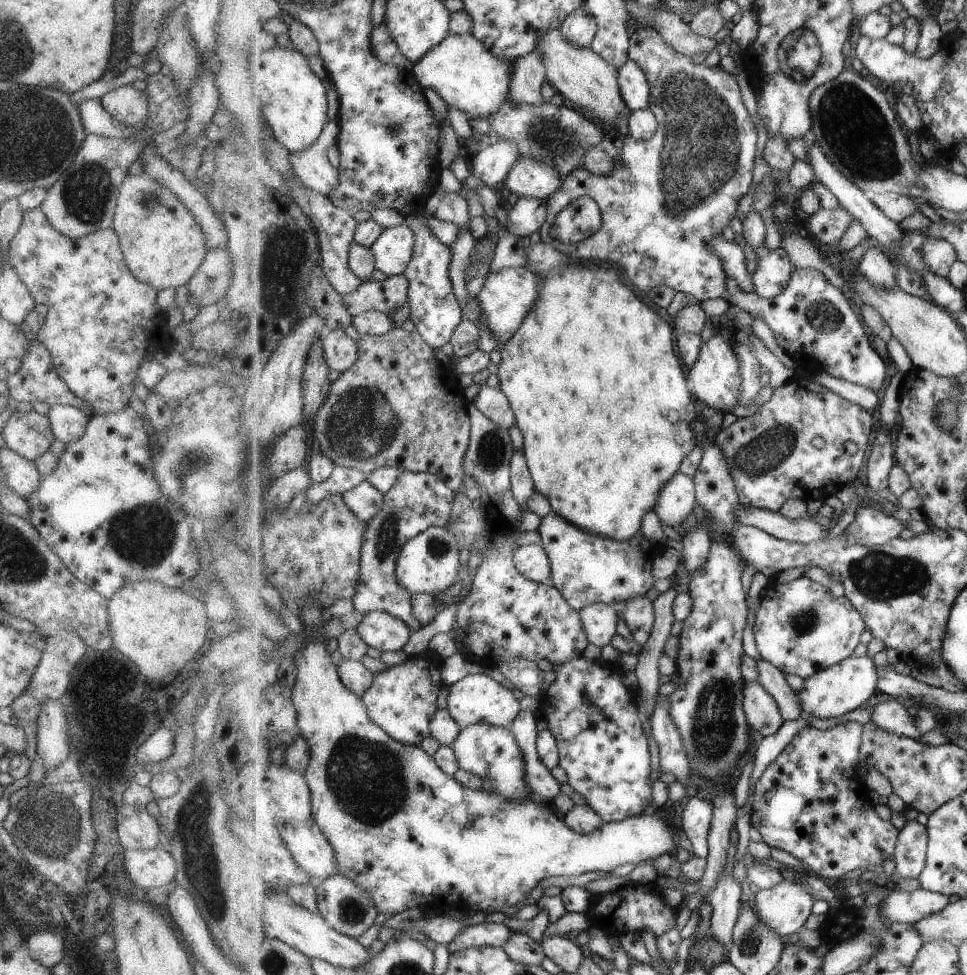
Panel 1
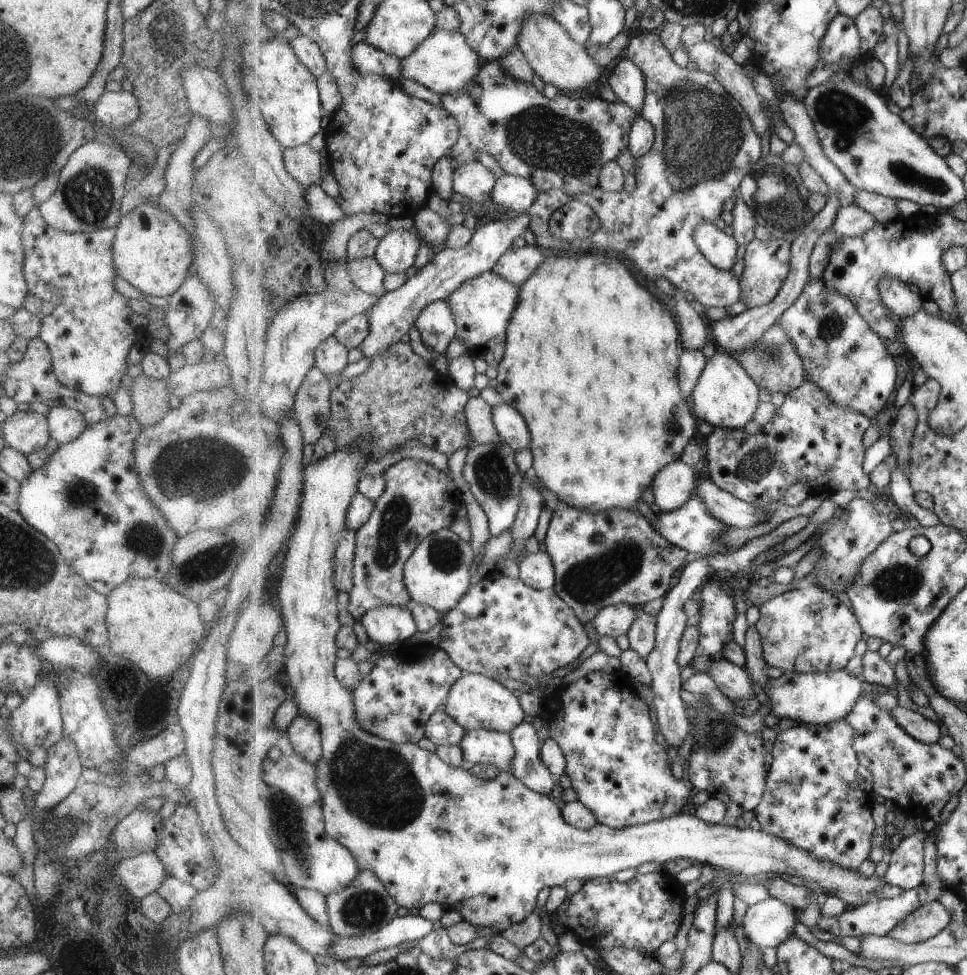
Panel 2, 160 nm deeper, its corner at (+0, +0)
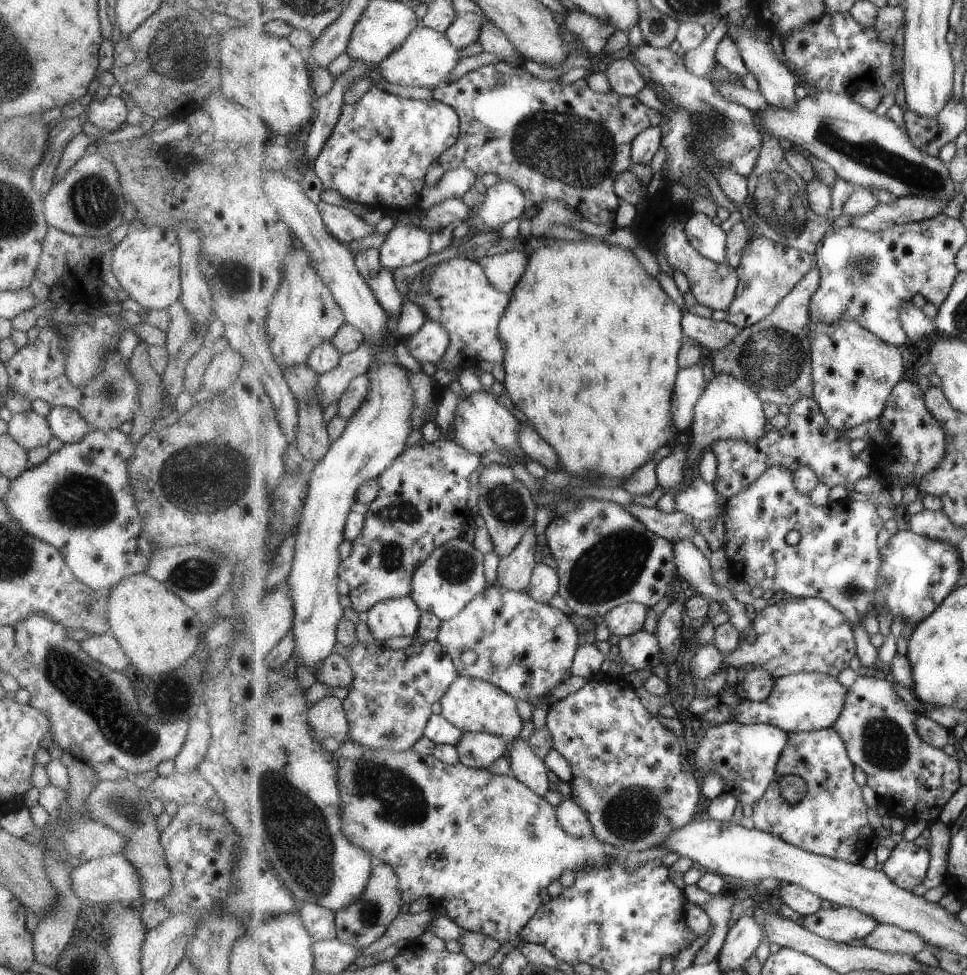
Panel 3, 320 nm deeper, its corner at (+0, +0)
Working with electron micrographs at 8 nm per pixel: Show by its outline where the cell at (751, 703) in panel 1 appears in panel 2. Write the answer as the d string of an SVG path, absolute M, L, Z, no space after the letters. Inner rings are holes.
M727 658L718 660L718 663L714 664L714 670L708 674L720 692L732 702L753 698L756 695L753 690L753 678L749 678L748 670Z

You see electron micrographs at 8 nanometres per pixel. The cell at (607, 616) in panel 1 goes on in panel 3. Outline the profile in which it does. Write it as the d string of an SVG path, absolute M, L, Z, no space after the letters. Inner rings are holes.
M627 603L611 610L604 621L612 634L625 638L638 633L645 626L647 614L649 607L646 604Z

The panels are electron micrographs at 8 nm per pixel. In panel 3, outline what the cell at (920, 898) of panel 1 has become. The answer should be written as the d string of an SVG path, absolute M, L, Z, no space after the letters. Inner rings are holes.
M829 907L804 917L801 925L823 938L849 944L859 938L864 939L879 924L879 921L860 910L851 907Z

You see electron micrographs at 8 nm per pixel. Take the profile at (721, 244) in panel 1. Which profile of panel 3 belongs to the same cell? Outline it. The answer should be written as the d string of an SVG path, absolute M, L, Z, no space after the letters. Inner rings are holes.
M693 212L686 222L686 233L694 247L708 259L729 264L727 256L728 232L707 214Z

